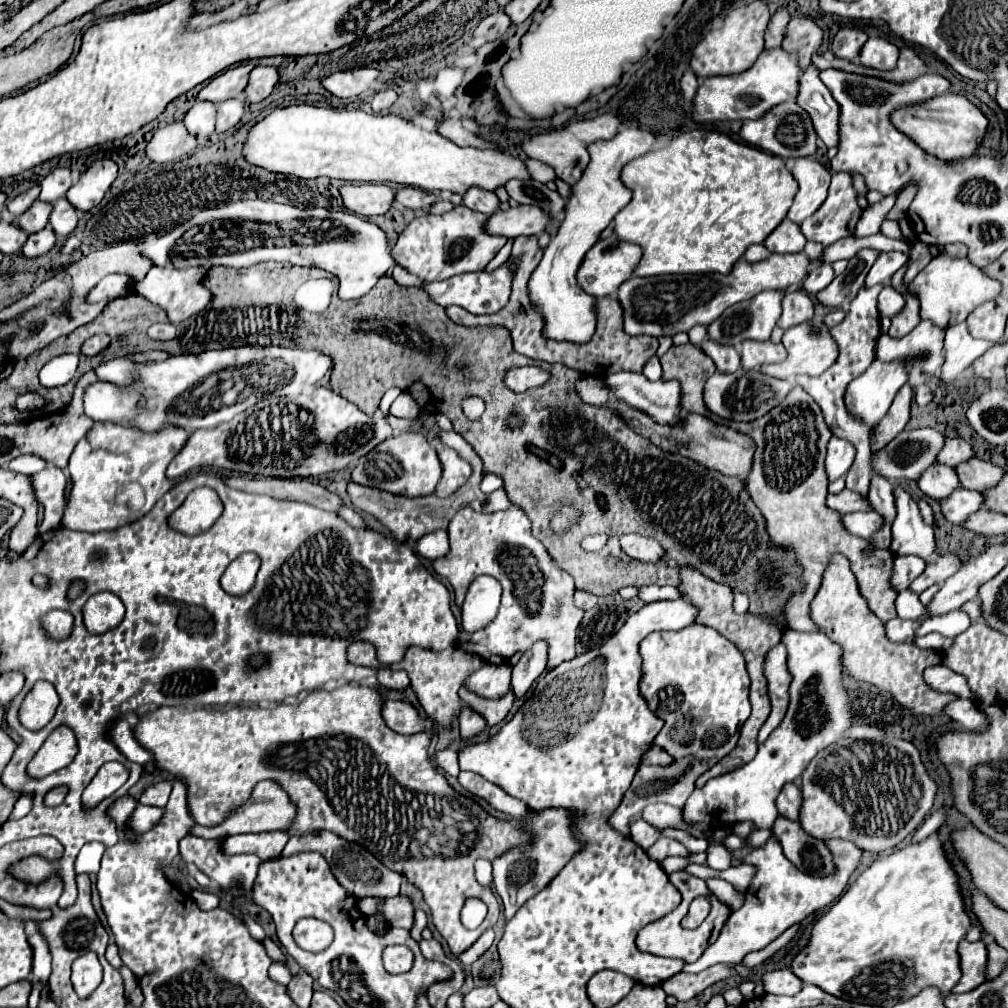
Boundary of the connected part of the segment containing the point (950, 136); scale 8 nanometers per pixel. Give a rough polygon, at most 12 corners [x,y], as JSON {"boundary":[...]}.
{"boundary":[[962,94],[892,114],[940,160],[972,158],[988,118]]}

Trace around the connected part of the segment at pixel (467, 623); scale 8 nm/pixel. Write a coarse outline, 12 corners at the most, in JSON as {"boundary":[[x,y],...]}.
{"boundary":[[478,576],[462,606],[462,628],[476,632],[498,614],[502,588]]}

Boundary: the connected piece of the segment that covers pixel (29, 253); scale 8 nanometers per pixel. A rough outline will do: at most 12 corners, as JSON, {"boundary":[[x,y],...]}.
{"boundary":[[50,226],[28,236],[22,256],[28,260],[44,256],[54,248]]}

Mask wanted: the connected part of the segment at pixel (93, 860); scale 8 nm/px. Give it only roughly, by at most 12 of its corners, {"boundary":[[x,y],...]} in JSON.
{"boundary":[[82,846],[76,858],[76,874],[98,874],[104,846]]}

